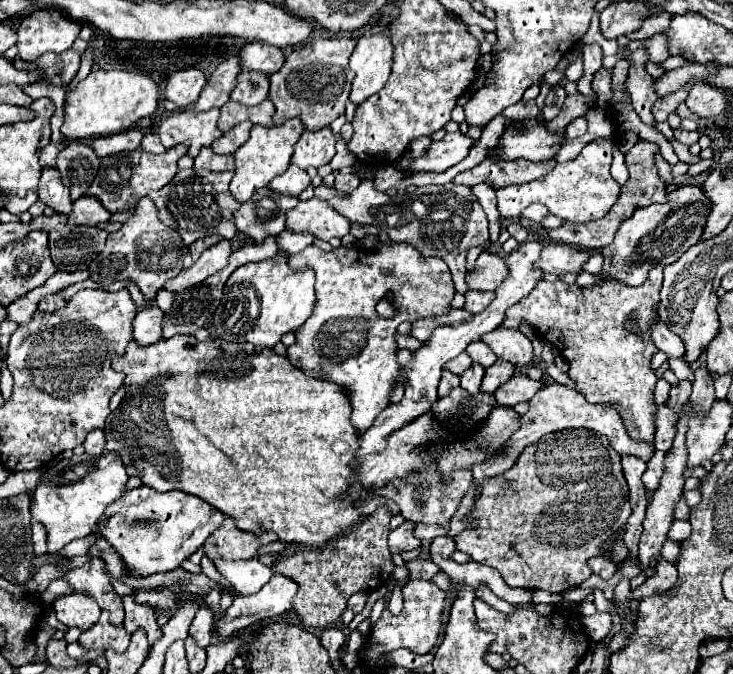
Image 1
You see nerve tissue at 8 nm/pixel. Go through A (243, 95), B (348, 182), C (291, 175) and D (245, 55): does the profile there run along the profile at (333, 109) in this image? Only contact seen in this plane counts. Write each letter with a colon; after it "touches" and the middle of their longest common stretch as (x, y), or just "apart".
A: touches (268, 87)
B: apart
C: apart
D: touches (280, 69)

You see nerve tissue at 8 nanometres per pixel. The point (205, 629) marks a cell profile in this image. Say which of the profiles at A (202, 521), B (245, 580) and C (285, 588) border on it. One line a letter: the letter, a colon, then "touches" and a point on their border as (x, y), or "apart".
A: apart
B: apart
C: touches (213, 628)

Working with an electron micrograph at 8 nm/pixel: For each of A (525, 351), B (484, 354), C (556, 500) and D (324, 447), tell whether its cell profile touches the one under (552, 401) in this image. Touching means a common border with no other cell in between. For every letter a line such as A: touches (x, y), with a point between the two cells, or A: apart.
A: apart
B: apart
C: touches (548, 433)
D: touches (503, 445)

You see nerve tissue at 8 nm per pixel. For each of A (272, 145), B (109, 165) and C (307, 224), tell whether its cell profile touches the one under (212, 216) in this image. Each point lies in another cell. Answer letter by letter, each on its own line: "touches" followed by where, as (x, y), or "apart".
A: touches (230, 191)
B: touches (164, 185)
C: apart

